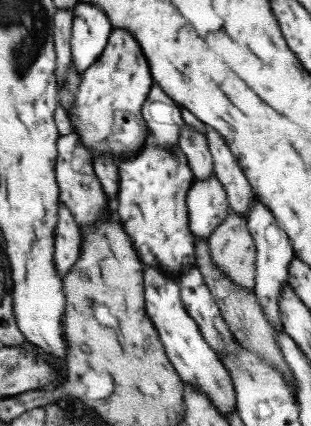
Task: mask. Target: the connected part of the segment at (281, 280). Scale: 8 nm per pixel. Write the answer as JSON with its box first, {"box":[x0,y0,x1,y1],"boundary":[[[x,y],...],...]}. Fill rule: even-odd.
{"box":[246,196,294,331],"boundary":[[[253,196],[251,208],[247,212],[246,228],[251,234],[253,243],[255,244],[255,281],[252,288],[253,296],[257,298],[257,302],[262,309],[262,313],[271,327],[275,331],[282,331],[279,313],[277,308],[277,300],[281,294],[281,288],[287,284],[288,267],[291,258],[294,256],[294,249],[291,247],[287,234],[279,227],[277,220],[273,218],[273,214],[265,208],[261,202],[257,201],[257,197]]]}

